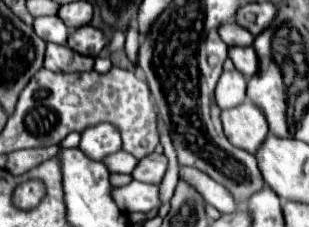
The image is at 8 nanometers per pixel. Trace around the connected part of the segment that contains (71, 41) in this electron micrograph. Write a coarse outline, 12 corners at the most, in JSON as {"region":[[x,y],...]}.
{"region":[[94,26],[74,30],[66,42],[74,52],[96,58],[106,40]]}

